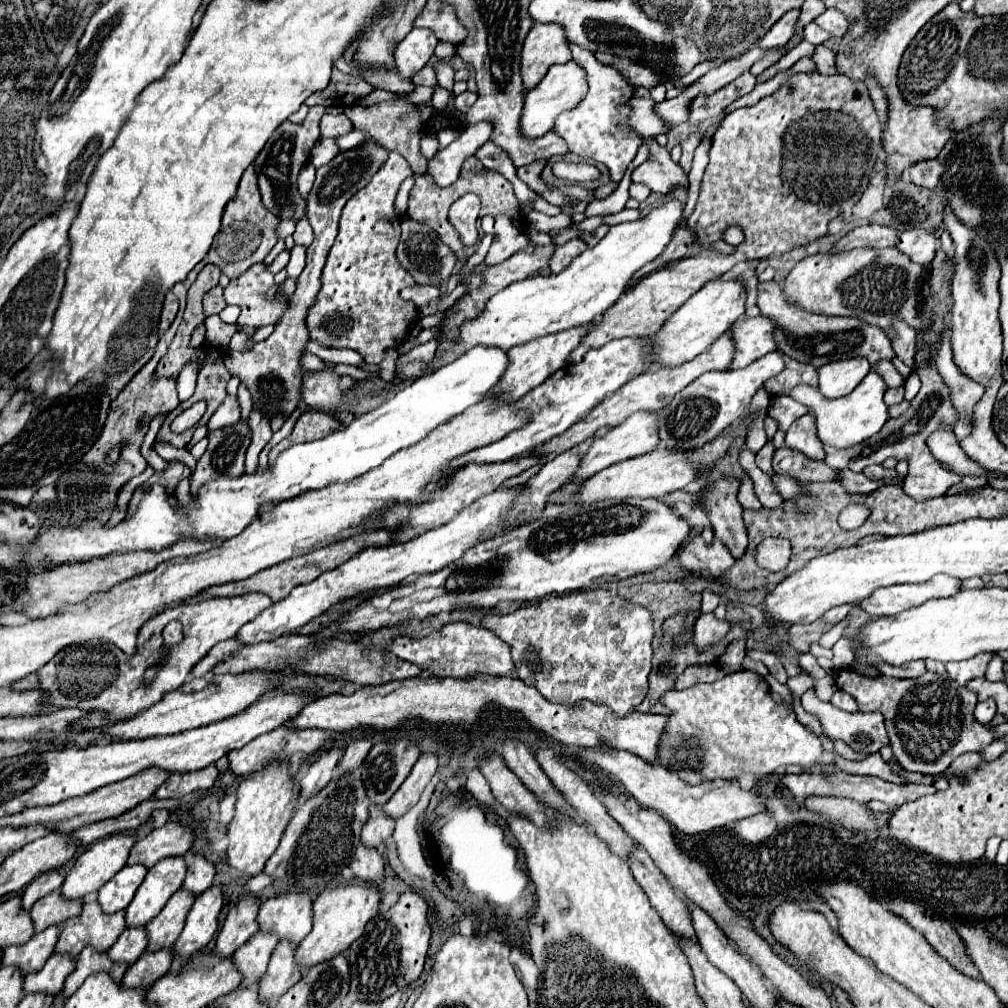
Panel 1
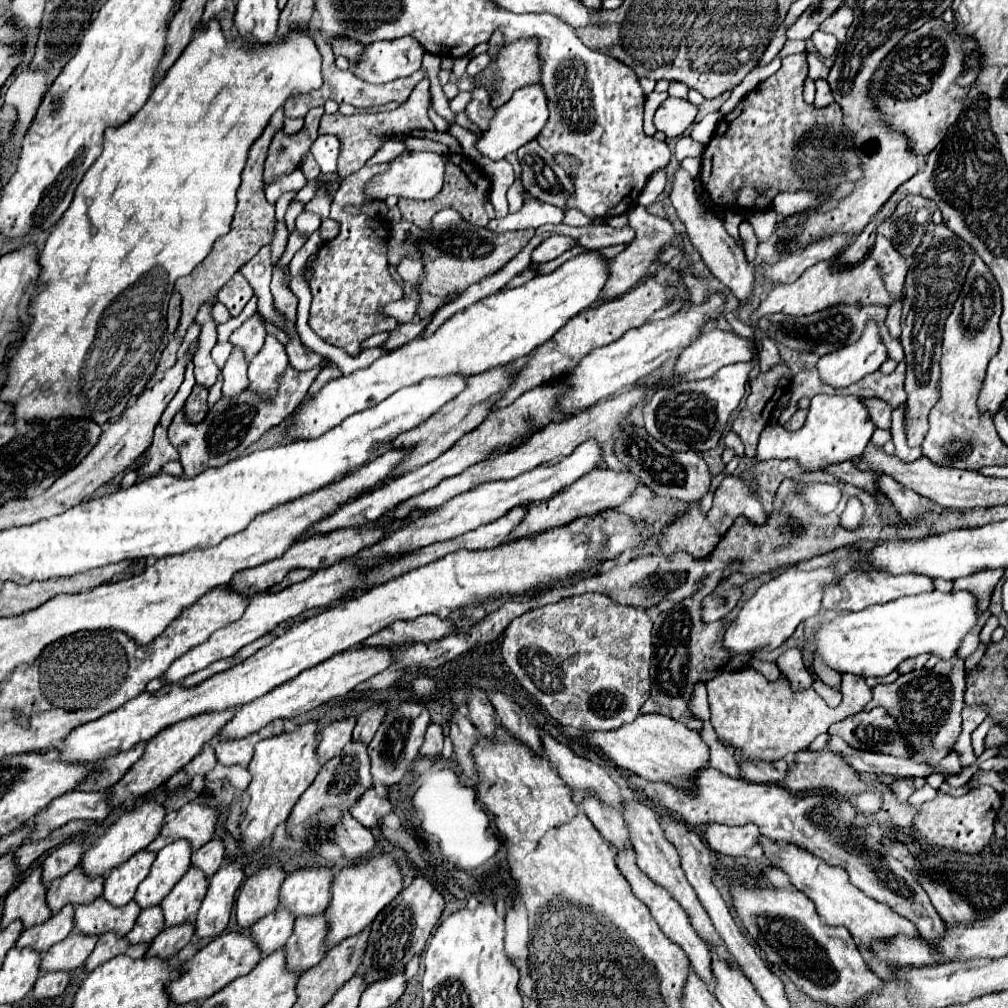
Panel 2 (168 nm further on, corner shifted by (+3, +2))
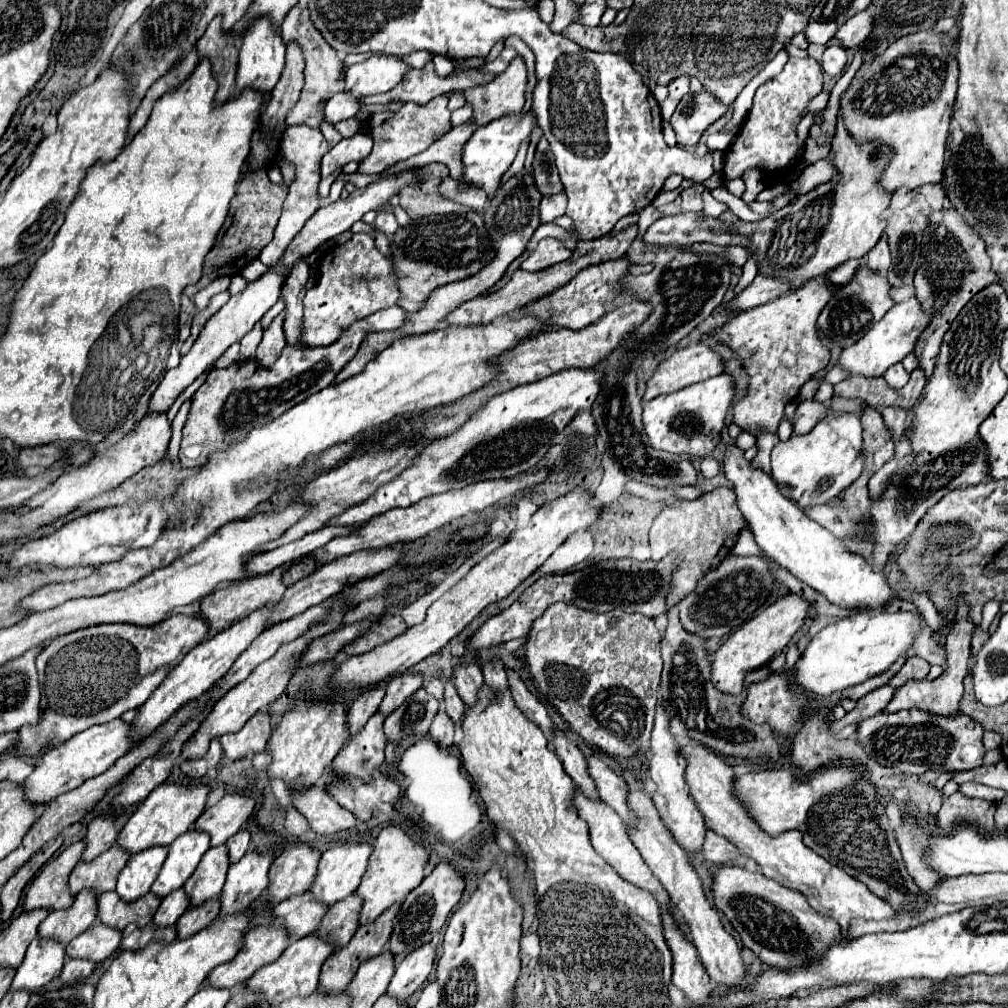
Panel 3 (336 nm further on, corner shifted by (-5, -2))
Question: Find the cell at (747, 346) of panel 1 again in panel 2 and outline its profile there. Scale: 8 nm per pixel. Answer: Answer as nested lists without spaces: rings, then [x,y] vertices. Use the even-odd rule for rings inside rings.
[[[705,331],[693,347],[687,347],[681,353],[681,359],[677,359],[675,373],[683,379],[707,379],[715,375],[721,367],[739,363],[739,361],[751,361],[755,357],[753,343],[733,331]]]

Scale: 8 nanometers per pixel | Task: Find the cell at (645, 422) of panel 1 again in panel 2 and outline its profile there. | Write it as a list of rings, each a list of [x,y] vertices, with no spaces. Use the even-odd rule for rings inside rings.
[[[587,439],[571,455],[567,455],[565,459],[561,459],[559,463],[555,463],[551,467],[535,467],[533,471],[527,471],[527,473],[523,473],[519,477],[513,477],[513,479],[507,479],[507,481],[481,483],[475,489],[449,499],[439,509],[429,511],[427,515],[419,517],[417,521],[393,531],[391,535],[387,535],[383,541],[375,543],[373,547],[361,551],[359,555],[353,557],[353,561],[359,561],[363,565],[371,565],[373,559],[377,559],[381,555],[411,553],[411,551],[417,551],[417,549],[429,545],[429,543],[445,541],[445,539],[457,537],[457,535],[461,535],[469,529],[477,529],[479,525],[485,525],[485,523],[491,523],[491,521],[499,519],[501,515],[505,515],[509,509],[513,509],[517,505],[527,505],[527,503],[535,503],[535,501],[553,497],[555,493],[563,491],[565,487],[573,485],[577,479],[581,479],[583,475],[593,471],[601,461],[603,461],[603,449],[601,449],[599,441],[597,439]]]

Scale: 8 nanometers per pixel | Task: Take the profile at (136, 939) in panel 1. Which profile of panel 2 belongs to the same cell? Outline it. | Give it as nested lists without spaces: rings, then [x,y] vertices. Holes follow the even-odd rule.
[[[149,907],[143,909],[141,915],[137,917],[133,929],[125,935],[129,939],[129,943],[149,943],[153,941],[161,931],[163,931],[163,915],[161,915],[161,907]]]

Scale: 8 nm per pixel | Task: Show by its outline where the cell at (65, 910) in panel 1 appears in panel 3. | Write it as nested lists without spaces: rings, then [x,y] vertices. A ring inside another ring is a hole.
[[[113,845],[109,851],[99,855],[93,861],[81,861],[69,879],[71,891],[79,893],[83,889],[95,889],[97,893],[113,891],[117,883],[117,873],[125,867],[131,853],[123,847]]]

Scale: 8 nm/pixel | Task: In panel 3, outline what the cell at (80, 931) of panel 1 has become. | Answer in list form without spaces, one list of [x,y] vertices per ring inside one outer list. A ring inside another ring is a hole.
[[[105,891],[99,897],[99,921],[115,927],[115,929],[125,929],[127,923],[137,923],[145,925],[153,919],[157,907],[161,905],[161,897],[155,893],[147,893],[141,899],[133,903],[125,903],[117,891]]]

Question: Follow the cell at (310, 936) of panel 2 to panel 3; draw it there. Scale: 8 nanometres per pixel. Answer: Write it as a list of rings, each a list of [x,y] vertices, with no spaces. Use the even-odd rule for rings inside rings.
[[[351,893],[349,897],[341,899],[341,903],[335,903],[321,921],[319,935],[337,947],[345,947],[359,927],[359,913],[363,905],[361,901],[363,899],[357,893]]]

